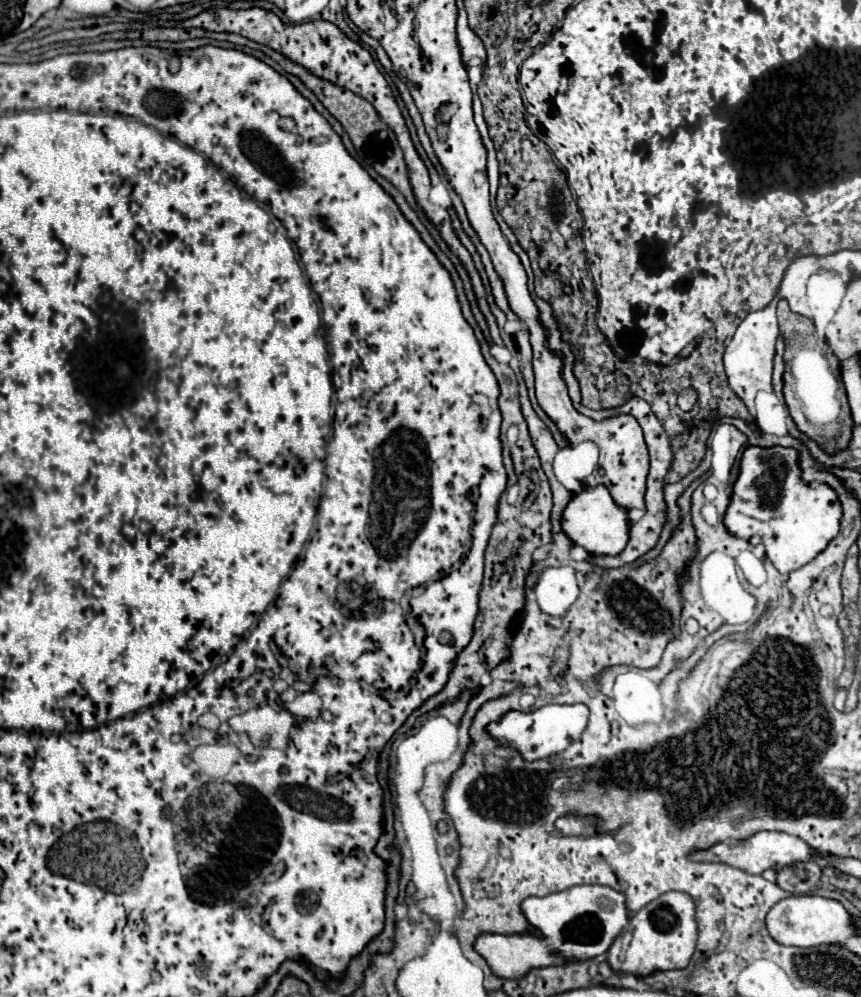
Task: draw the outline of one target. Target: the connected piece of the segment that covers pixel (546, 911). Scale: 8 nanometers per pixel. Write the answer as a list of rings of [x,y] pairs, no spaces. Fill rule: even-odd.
[[[581,884],[581,886],[571,886],[567,890],[549,894],[549,896],[529,896],[521,902],[521,912],[527,918],[529,926],[541,932],[541,936],[535,936],[531,932],[523,934],[479,934],[475,940],[475,952],[479,952],[485,962],[489,964],[491,972],[499,978],[523,978],[527,976],[529,970],[535,968],[547,968],[547,966],[563,966],[567,962],[581,962],[581,960],[591,960],[607,952],[607,948],[613,944],[615,936],[627,926],[629,920],[629,910],[625,906],[625,894],[619,890],[613,890],[609,886],[601,884]]]

